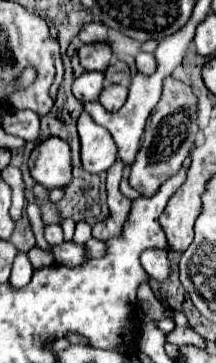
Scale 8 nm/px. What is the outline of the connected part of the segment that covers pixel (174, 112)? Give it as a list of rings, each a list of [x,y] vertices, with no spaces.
[[[169,76],[165,80],[163,96],[147,120],[143,144],[141,144],[137,160],[131,166],[131,174],[129,174],[129,184],[141,196],[145,196],[145,198],[153,196],[165,180],[169,180],[173,174],[177,174],[181,170],[181,164],[183,164],[185,156],[191,152],[195,136],[199,132],[197,102],[199,102],[197,96],[193,94],[193,90],[187,84],[183,84],[181,80],[177,80],[173,76]]]

